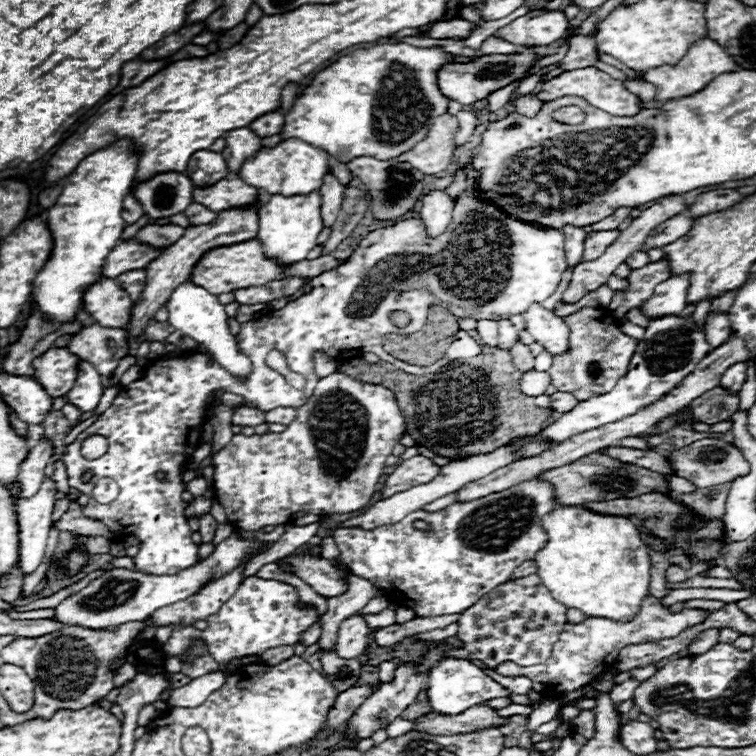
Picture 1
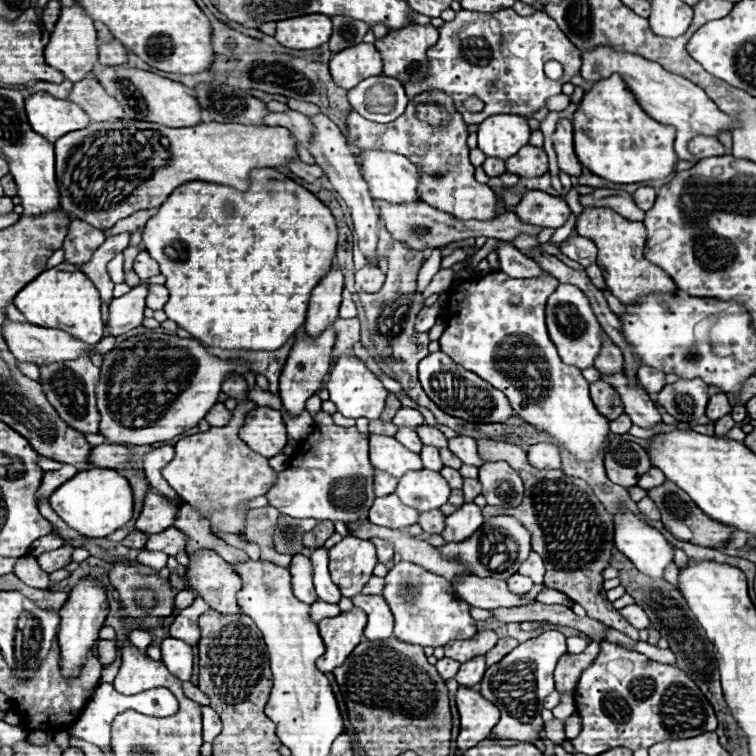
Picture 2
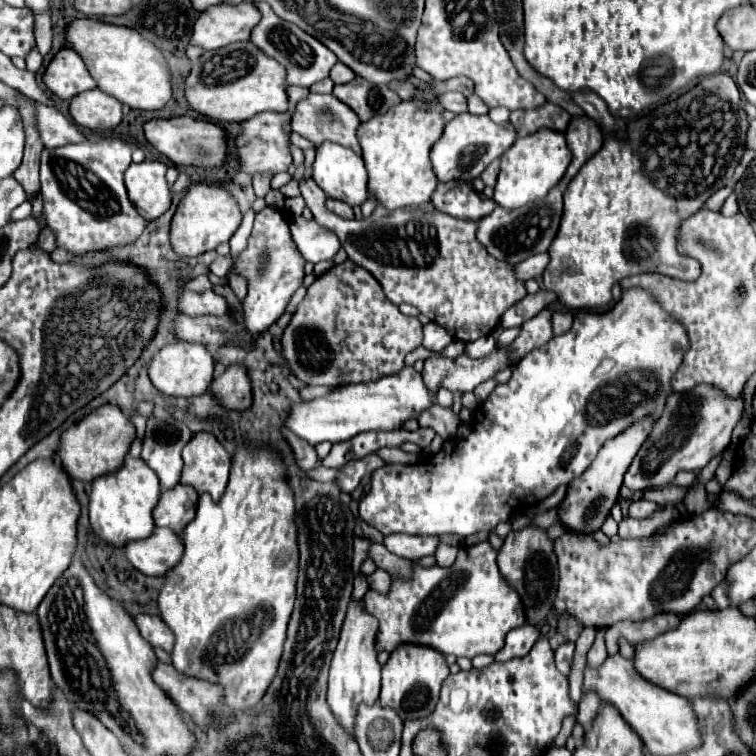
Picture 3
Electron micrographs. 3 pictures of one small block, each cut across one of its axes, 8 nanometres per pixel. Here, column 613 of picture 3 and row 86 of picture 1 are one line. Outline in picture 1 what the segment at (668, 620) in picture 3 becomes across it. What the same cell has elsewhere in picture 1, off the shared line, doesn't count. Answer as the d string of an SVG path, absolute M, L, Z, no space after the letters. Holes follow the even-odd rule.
M630 80L630 82L624 82L624 86L626 86L632 94L636 94L636 96L642 100L644 108L648 108L648 106L652 104L656 92L654 92L654 86L652 86L650 82L644 82L644 80Z

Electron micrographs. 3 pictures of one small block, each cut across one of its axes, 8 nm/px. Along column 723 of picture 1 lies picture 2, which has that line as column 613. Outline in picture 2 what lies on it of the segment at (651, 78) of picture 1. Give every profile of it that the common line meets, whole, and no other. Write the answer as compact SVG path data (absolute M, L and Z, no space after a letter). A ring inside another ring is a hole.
M610 46L606 48L596 48L590 52L582 52L582 68L580 74L584 80L604 80L612 74L620 74L622 80L626 82L626 86L630 88L630 92L634 94L634 98L638 100L638 104L642 106L642 110L654 118L660 124L668 124L674 126L678 130L678 148L676 154L682 160L690 160L690 162L698 162L696 156L690 156L686 144L698 136L698 134L706 134L706 136L716 136L722 130L730 130L732 118L726 116L722 110L718 110L718 106L706 96L706 92L692 84L690 80L672 74L668 70L664 70L660 64L650 62L638 54L628 54L628 52L618 52Z

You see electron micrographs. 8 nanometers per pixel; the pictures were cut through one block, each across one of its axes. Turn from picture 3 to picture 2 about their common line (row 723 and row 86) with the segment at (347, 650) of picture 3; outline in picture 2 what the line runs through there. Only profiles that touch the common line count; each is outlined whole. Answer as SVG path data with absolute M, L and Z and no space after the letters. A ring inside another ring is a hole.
M364 42L356 48L346 48L346 52L334 54L328 66L332 80L344 90L354 88L368 76L382 74L382 60L378 50L374 48L374 44Z

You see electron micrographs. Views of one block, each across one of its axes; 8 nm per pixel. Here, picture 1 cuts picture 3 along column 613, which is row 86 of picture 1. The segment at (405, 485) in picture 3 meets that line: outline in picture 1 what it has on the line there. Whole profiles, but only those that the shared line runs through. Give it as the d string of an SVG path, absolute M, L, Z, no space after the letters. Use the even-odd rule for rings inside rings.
M400 42L354 50L352 54L342 56L338 62L330 64L314 76L312 84L304 90L304 94L294 100L290 112L284 114L286 122L280 130L280 136L282 140L304 140L306 144L326 150L344 164L358 156L374 156L378 160L396 158L412 150L428 134L434 118L448 112L450 98L446 98L438 90L438 70L450 62L454 62L454 54L444 52L440 46L416 48Z

